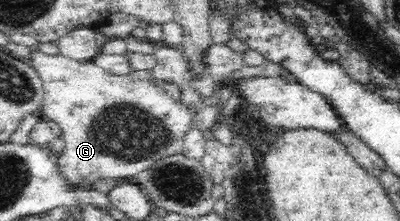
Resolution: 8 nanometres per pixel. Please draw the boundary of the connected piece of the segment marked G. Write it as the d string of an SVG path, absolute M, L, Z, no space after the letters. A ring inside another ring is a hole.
M35 47L31 51L29 63L38 72L44 86L43 116L57 123L62 130L65 148L58 155L57 166L69 187L79 186L83 180L124 180L147 170L165 156L182 152L183 136L192 129L191 122L196 112L181 100L173 99L161 86L152 81L131 80L131 76L115 76L97 66L93 60L79 61L61 54L51 56Z

